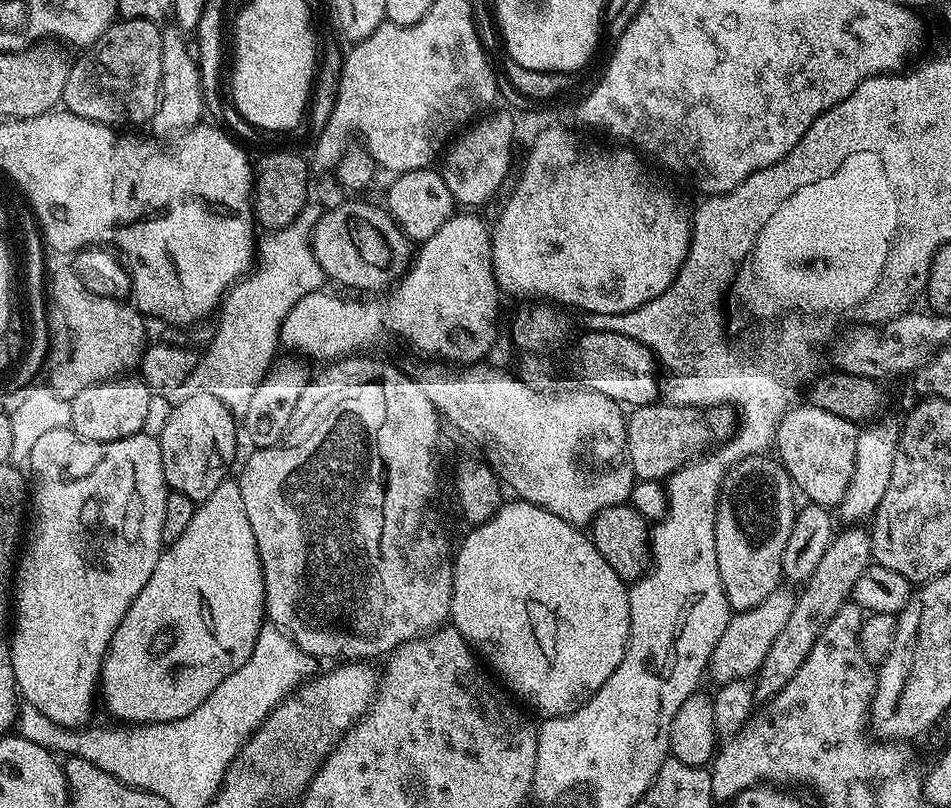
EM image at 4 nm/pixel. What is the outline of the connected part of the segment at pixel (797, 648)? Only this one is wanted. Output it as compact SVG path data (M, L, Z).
M848 526L845 532L837 531L832 537L826 554L822 554L818 566L814 566L814 574L803 581L801 592L798 592L794 602L794 610L790 610L790 618L786 626L782 626L778 638L774 638L774 646L766 653L762 666L756 671L754 683L756 686L757 701L767 702L772 700L798 674L798 666L806 662L806 654L818 642L818 634L826 630L830 618L842 610L844 604L849 603L854 582L862 578L862 574L873 563L872 559L872 537L869 529L864 526Z

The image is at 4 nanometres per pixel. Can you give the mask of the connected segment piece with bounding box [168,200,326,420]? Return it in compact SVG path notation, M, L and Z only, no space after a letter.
M310 200L290 226L262 234L262 240L256 244L254 265L228 290L221 303L222 316L213 344L195 361L186 379L169 390L173 407L196 395L207 394L218 398L237 419L244 418L254 390L268 374L276 348L279 349L285 317L298 301L325 285L326 277L313 256L310 239L311 225L320 220L323 213L323 206Z

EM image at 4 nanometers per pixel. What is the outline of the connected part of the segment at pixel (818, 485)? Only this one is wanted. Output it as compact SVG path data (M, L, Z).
M813 406L793 407L780 420L774 448L780 451L778 460L788 479L799 491L800 488L804 491L805 501L829 510L842 502L854 474L857 431L855 423Z

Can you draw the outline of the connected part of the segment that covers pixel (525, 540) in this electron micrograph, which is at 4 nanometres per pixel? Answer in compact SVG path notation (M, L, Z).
M519 498L513 499L513 501L513 504L501 503L494 518L490 518L485 524L475 525L469 531L472 533L455 549L450 620L454 627L464 635L464 639L468 641L469 645L485 661L488 659L492 663L491 671L499 677L503 687L517 701L525 700L534 711L541 712L541 717L544 718L568 716L572 712L578 711L602 687L606 678L610 678L610 674L614 674L614 670L618 670L618 662L622 662L624 648L628 645L628 627L630 626L628 588L625 581L621 580L618 574L614 574L614 570L610 570L610 562L606 562L606 558L602 558L602 554L598 554L598 550L592 544L592 537L587 531L558 518L558 514L550 514L550 510L539 508L536 504Z

